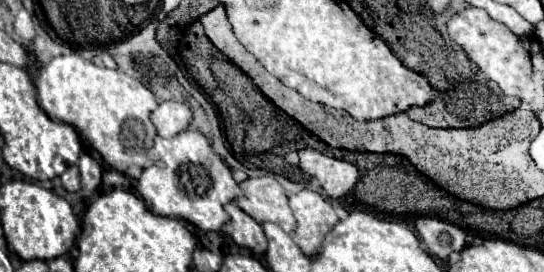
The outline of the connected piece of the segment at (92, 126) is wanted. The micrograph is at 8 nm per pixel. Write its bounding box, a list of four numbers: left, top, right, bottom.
[34,54,158,179]

